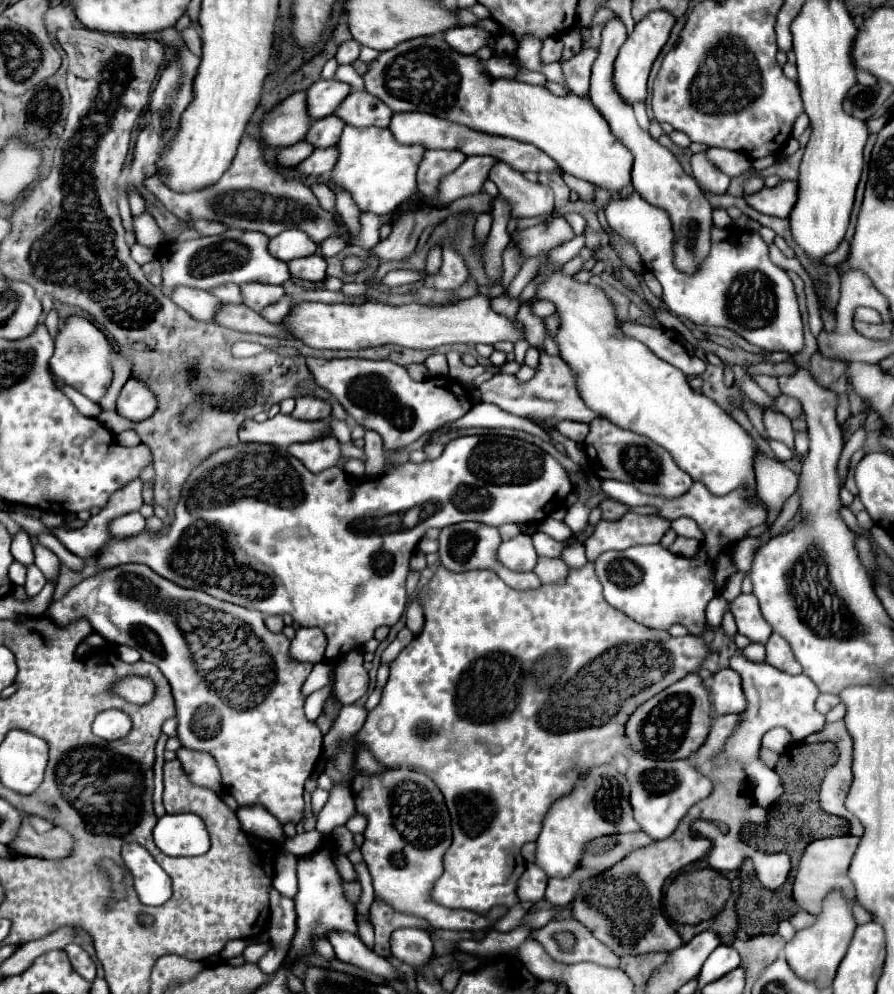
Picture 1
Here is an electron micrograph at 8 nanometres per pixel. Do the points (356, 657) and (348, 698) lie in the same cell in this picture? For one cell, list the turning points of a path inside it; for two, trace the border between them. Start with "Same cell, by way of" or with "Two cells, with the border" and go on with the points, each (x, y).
Same cell, by way of (342, 690)

